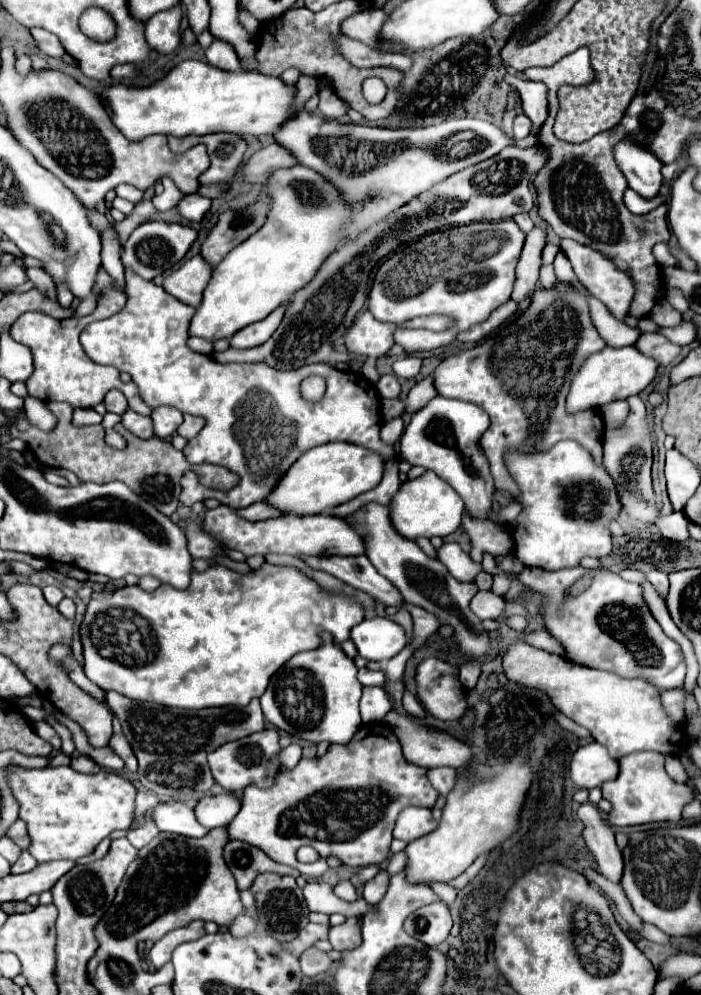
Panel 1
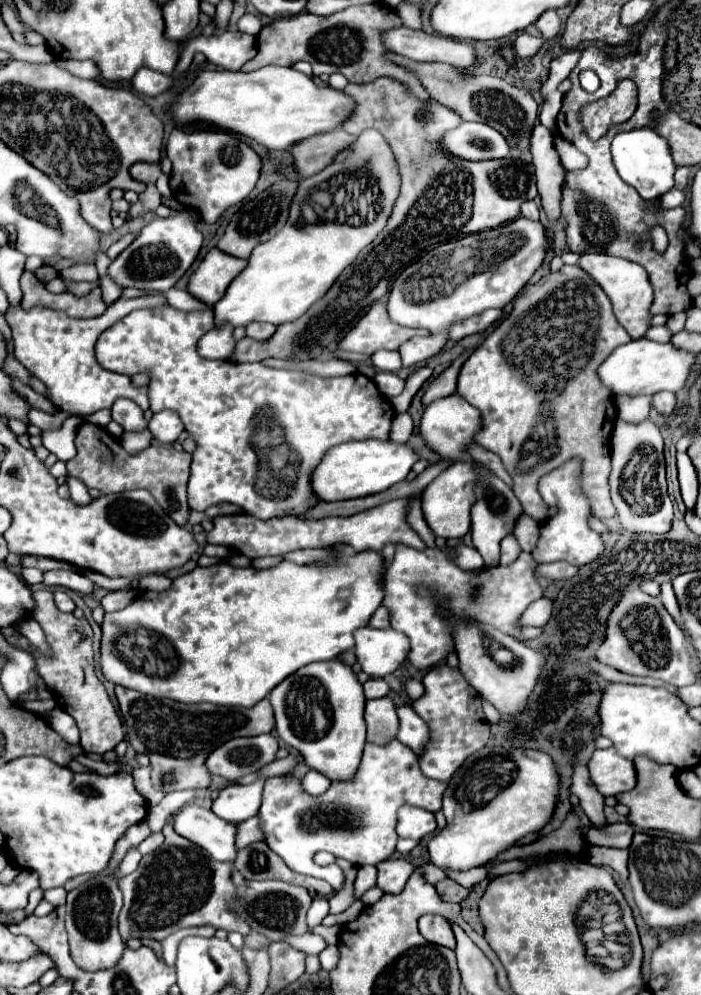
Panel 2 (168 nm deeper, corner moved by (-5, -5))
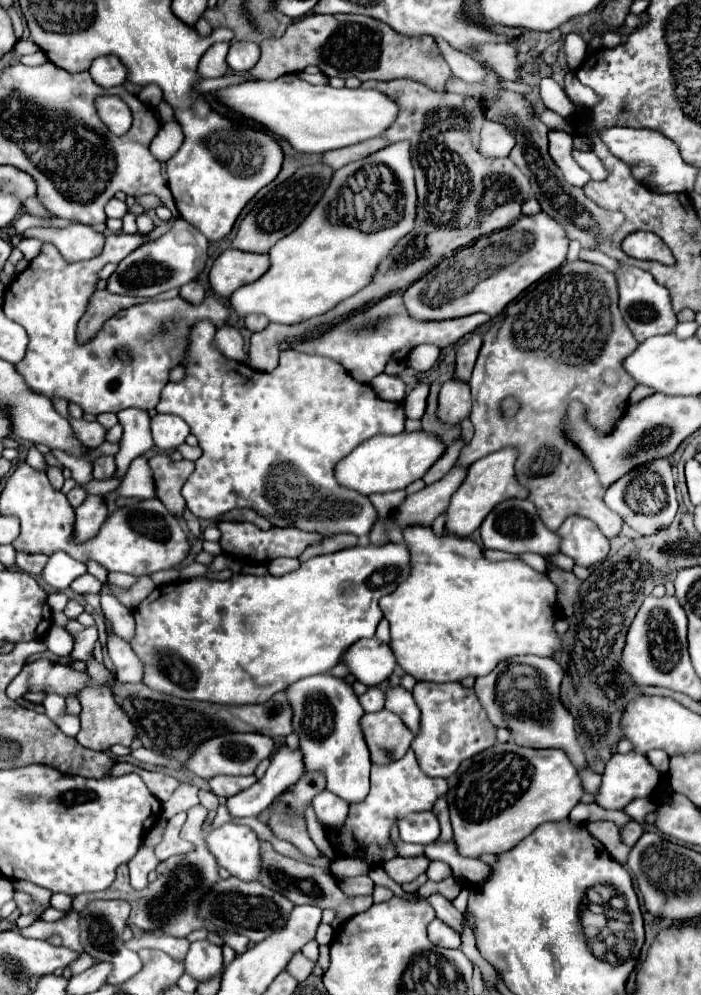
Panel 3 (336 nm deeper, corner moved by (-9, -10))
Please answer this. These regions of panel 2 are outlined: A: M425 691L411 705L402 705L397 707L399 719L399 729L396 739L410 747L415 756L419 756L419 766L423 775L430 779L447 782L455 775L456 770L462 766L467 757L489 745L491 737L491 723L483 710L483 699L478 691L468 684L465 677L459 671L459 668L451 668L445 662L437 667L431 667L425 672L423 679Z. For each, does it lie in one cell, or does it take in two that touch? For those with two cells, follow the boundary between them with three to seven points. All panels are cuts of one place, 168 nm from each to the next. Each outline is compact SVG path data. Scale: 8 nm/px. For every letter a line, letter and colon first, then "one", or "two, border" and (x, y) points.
A: two, border (411, 706), (427, 724), (429, 731), (429, 736), (420, 756)

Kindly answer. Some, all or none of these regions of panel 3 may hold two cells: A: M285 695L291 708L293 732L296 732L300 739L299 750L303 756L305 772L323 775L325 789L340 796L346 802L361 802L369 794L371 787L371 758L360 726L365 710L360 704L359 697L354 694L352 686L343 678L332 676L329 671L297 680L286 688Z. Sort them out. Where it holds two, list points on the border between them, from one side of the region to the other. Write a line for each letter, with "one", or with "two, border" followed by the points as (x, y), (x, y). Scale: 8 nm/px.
A: one

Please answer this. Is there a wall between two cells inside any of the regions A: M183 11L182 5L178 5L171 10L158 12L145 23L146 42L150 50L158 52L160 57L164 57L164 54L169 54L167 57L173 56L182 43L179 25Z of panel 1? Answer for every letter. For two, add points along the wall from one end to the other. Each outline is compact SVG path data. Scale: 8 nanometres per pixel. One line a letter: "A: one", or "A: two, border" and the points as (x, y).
A: one

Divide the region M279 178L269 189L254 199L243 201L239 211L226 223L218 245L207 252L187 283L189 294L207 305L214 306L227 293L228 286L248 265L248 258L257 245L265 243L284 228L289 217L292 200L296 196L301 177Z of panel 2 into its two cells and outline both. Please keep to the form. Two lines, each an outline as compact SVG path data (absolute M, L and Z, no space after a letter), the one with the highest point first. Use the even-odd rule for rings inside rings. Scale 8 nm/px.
M293 176L279 178L269 189L256 195L254 199L243 201L239 211L226 223L222 237L218 241L217 249L234 255L235 258L248 260L257 245L265 243L284 228L289 217L292 200L296 196L301 177Z
M217 246L207 252L204 259L198 265L198 269L192 273L190 280L187 283L187 290L189 294L194 295L207 305L214 306L217 301L222 299L222 296L227 293L228 286L232 280L236 278L239 273L244 271L248 262L246 259L235 258L234 255L224 253L217 249Z

